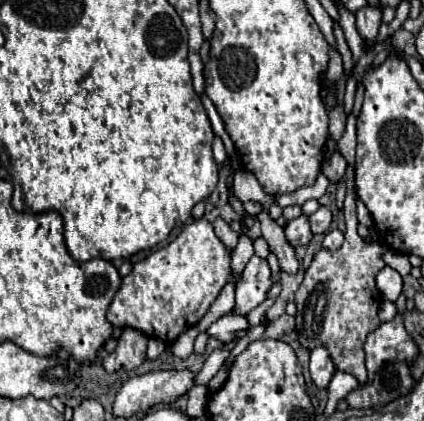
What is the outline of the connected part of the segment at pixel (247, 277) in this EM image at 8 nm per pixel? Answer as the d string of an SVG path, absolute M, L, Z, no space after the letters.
M252 257L236 285L236 305L232 313L244 317L268 297L268 291L272 287L272 271L268 267L268 261Z

